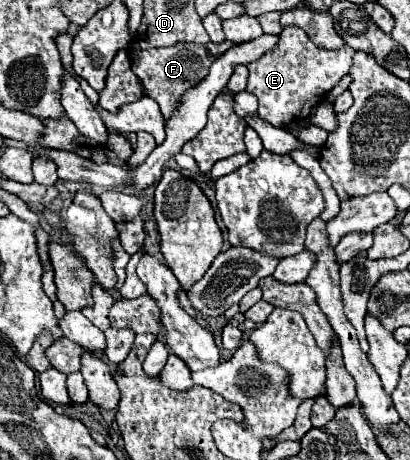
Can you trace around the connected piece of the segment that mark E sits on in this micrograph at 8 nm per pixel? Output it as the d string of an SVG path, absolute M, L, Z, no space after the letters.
M288 25L280 33L280 41L274 51L268 51L266 57L252 61L248 65L250 77L246 91L254 93L260 101L258 115L274 127L286 127L294 121L304 121L310 117L312 109L326 97L330 87L334 87L350 69L352 55L348 47L326 51L316 47L308 35L296 27Z

